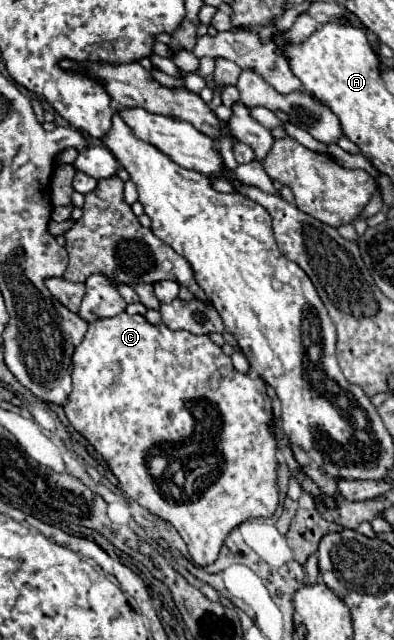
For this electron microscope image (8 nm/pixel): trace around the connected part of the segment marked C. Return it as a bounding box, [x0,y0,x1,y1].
[65,313,277,567]

